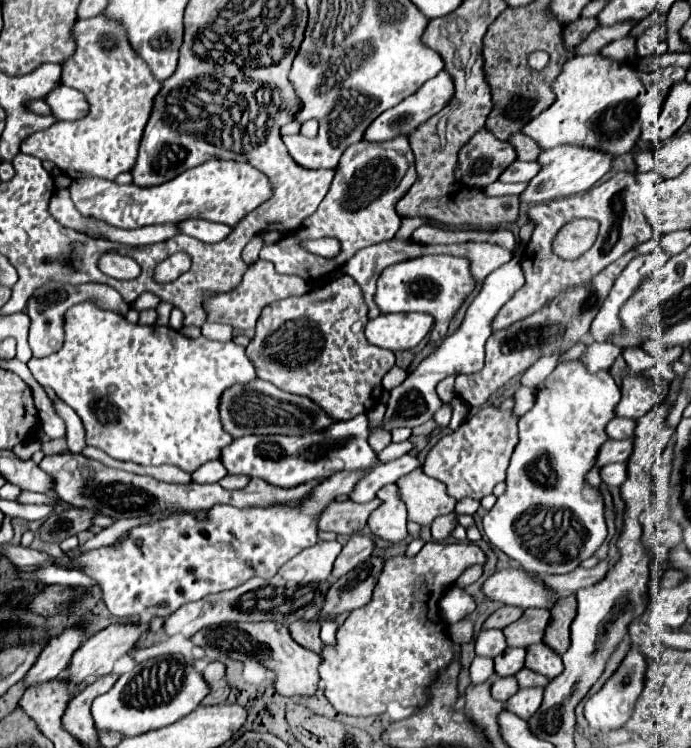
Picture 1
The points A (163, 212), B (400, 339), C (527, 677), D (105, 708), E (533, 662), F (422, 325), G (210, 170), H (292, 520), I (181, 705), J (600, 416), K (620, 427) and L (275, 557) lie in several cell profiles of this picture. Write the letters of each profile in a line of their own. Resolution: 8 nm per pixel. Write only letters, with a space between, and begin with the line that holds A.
A G
B F
C
D I
E
H L
J
K

